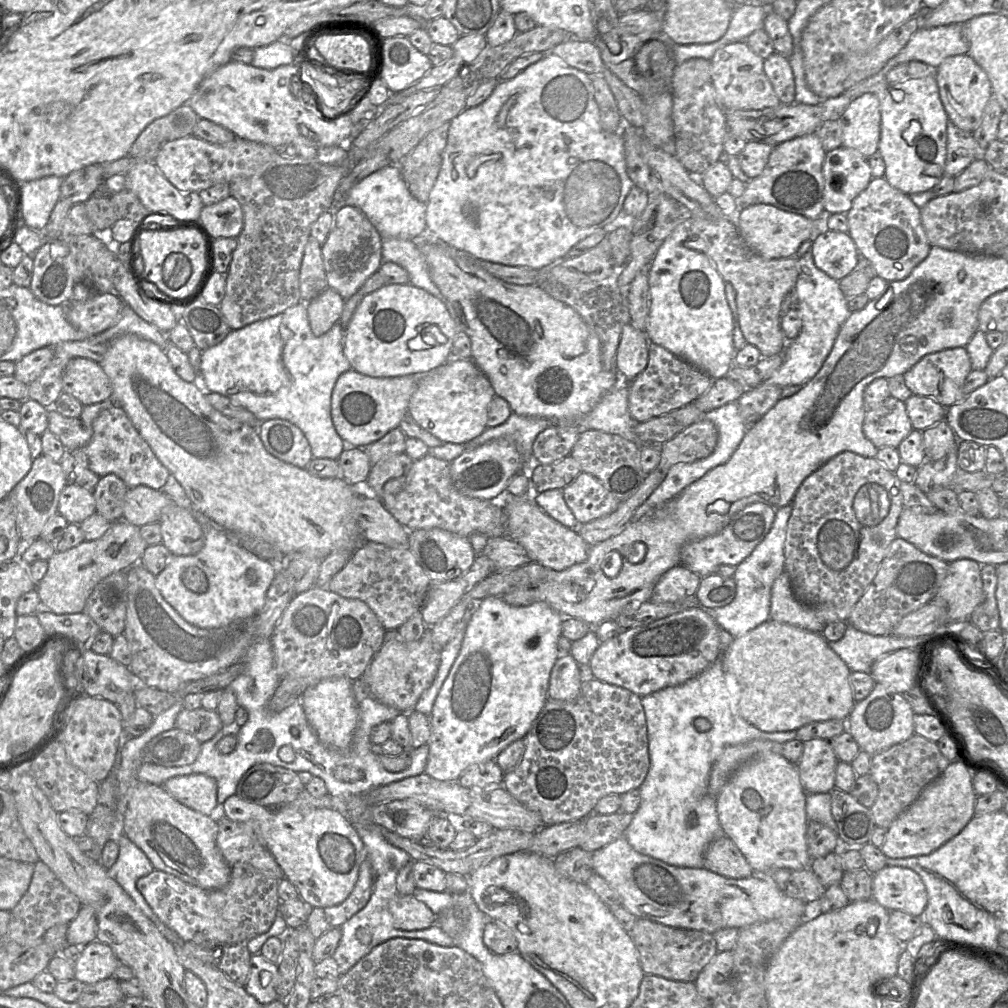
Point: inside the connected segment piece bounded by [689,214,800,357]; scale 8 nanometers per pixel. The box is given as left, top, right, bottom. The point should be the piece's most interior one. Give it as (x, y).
(760, 284)

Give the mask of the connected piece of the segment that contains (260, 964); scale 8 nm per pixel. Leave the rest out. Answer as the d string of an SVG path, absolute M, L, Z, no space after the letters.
M260 953L253 954L245 990L259 1003L266 1005L278 998L279 971L277 964L268 961Z

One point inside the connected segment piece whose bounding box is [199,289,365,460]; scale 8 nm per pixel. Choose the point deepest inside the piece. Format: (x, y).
(275, 368)

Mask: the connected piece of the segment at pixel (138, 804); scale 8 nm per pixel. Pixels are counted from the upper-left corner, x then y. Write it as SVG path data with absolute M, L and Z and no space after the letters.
M136 780L125 794L124 834L146 854L154 869L207 891L224 888L231 875L231 866L216 845L217 833L214 816L188 808L162 785Z

